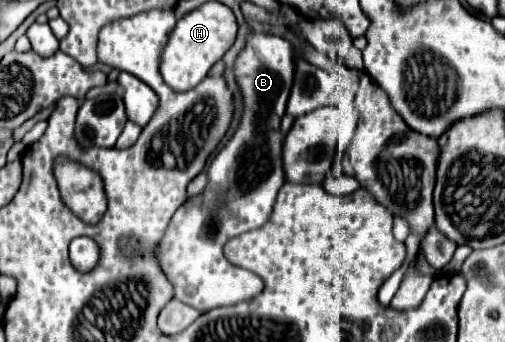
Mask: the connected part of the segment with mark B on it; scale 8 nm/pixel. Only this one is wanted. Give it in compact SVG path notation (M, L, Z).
M253 33L249 37L233 69L245 103L241 125L209 165L207 189L177 209L165 237L151 249L161 271L173 285L175 299L201 313L249 301L263 291L261 277L231 265L223 255L223 245L245 231L265 225L273 211L277 191L285 183L279 123L293 87L293 61L295 49L287 39L267 33Z

